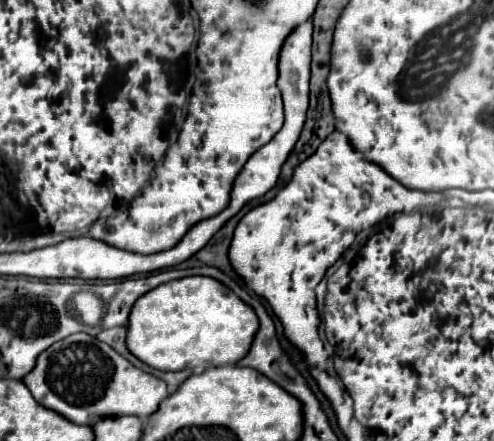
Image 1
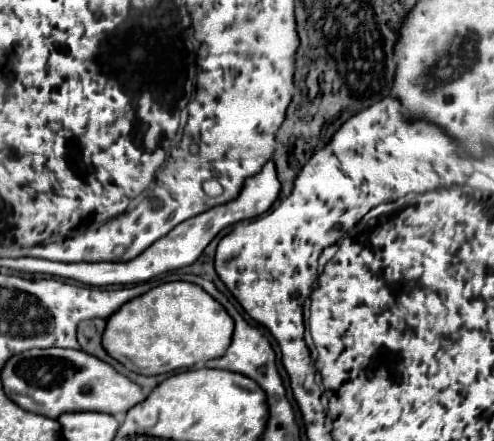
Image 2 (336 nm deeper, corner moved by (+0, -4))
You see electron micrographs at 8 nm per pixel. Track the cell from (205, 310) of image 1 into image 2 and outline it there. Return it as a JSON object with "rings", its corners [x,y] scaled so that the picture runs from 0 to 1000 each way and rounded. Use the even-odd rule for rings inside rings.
{"rings":[[[346,637],[257,683],[221,719],[209,787],[249,832],[281,850],[322,850],[379,837],[455,805],[472,764],[472,723],[419,669],[415,655],[374,637]]]}

